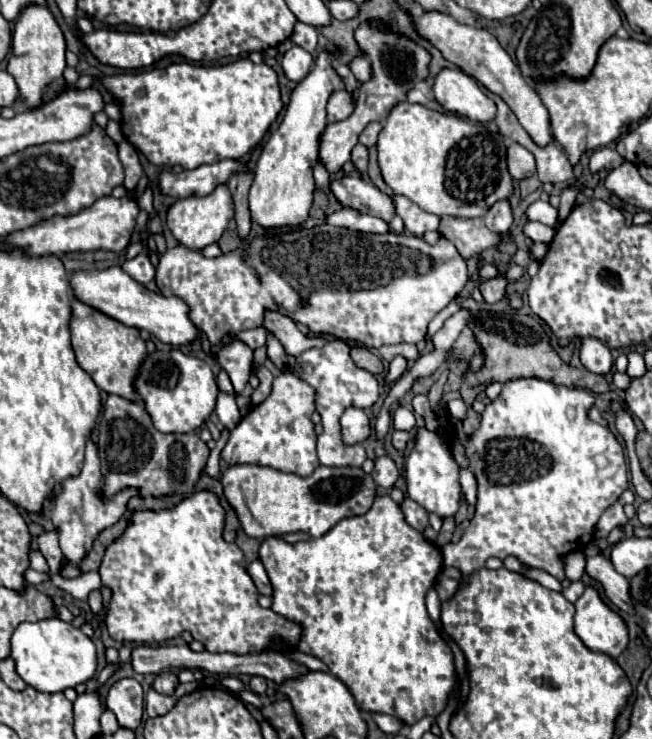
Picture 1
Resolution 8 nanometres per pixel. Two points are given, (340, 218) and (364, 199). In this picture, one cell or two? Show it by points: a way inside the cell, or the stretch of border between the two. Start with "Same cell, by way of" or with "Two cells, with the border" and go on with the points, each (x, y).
Two cells, with the border (343, 208), (350, 207), (361, 213), (374, 215), (389, 224)

